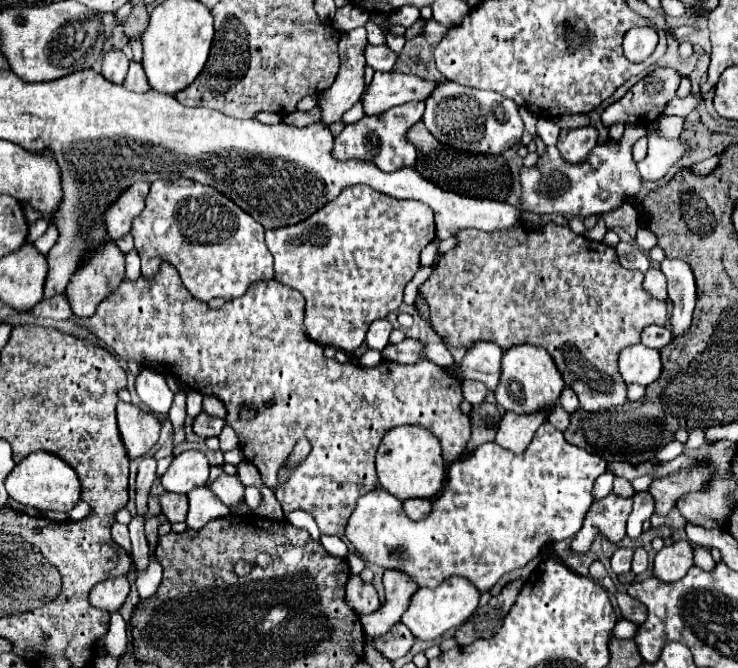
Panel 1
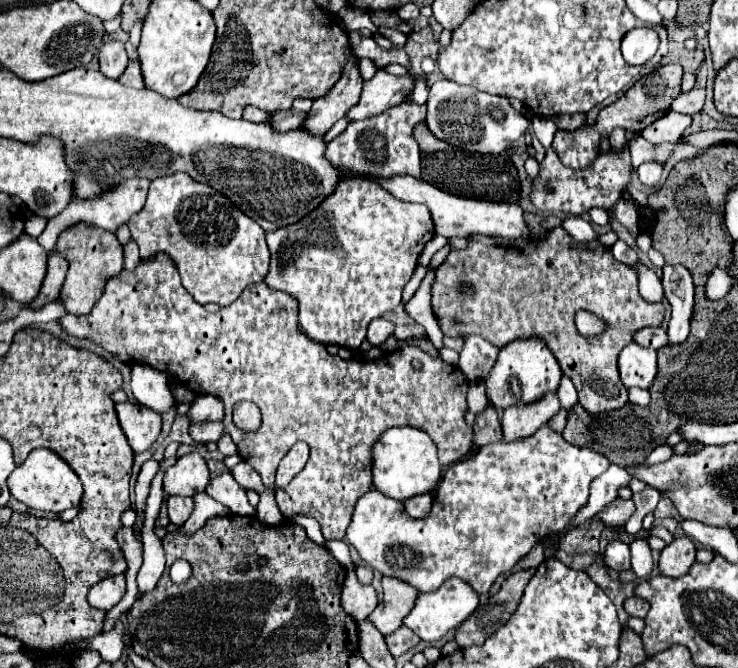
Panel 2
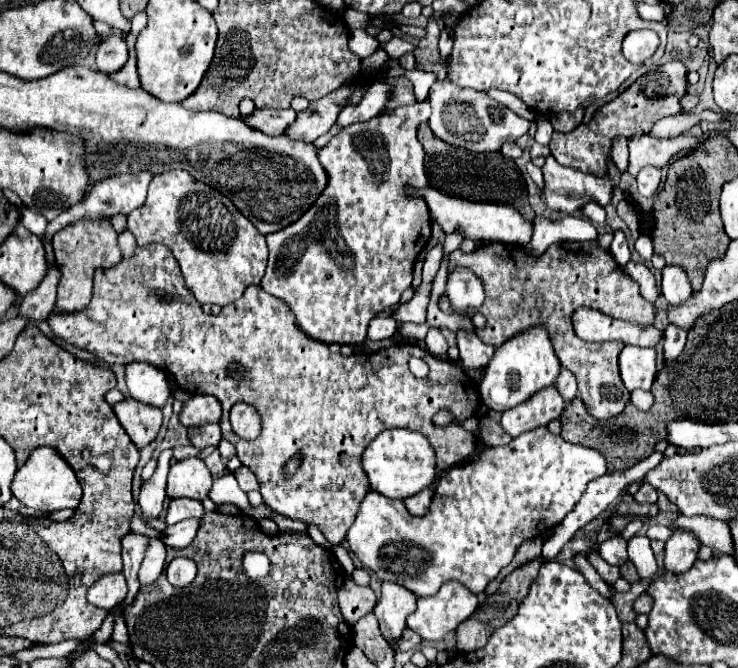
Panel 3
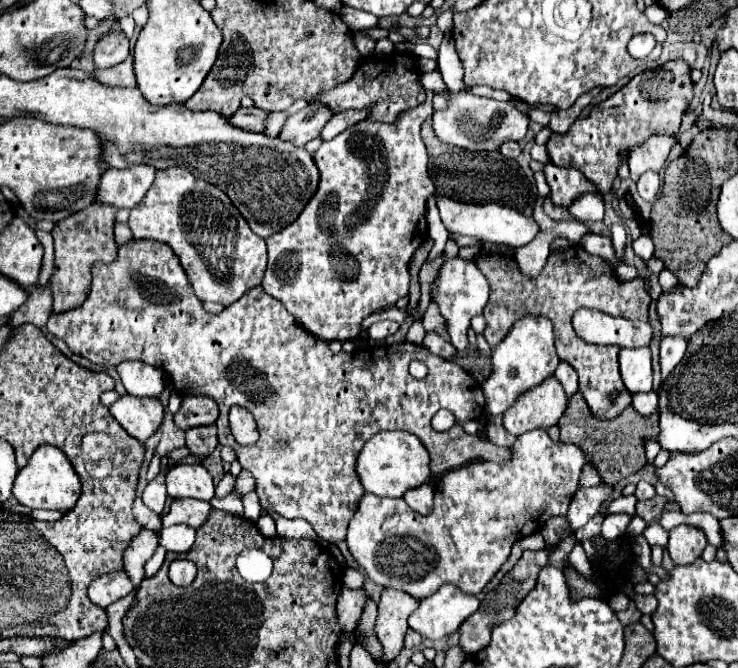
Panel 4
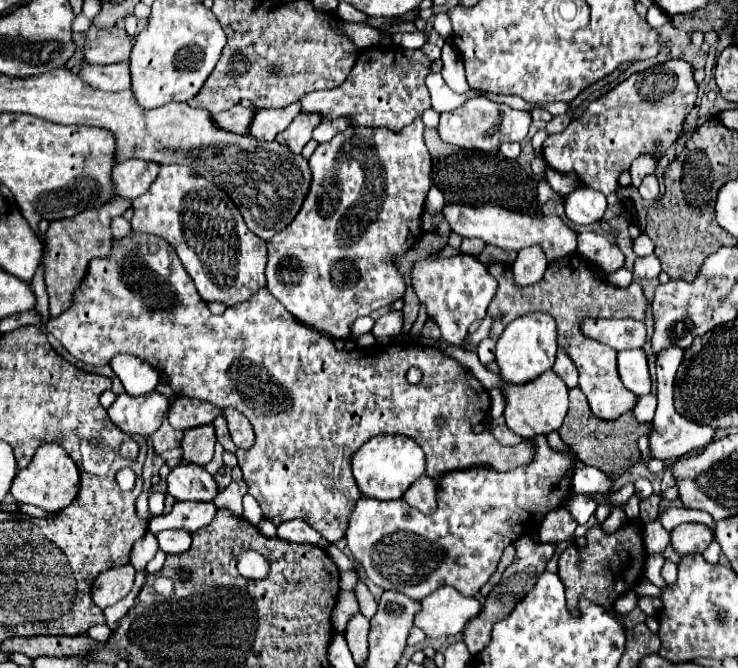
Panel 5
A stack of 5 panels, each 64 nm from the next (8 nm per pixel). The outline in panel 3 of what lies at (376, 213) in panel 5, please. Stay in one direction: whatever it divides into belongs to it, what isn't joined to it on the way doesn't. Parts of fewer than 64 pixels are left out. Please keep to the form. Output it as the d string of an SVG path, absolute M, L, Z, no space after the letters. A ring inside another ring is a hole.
M426 98L424 102L418 102L418 104L412 104L412 106L400 106L400 108L392 110L392 112L380 114L380 116L368 120L368 122L352 124L352 126L344 128L342 132L338 132L318 152L318 160L320 160L322 168L328 172L328 188L324 188L324 192L318 196L316 204L312 204L312 208L308 208L308 212L304 212L304 216L300 220L296 220L288 228L282 228L280 232L274 232L274 234L266 236L266 244L270 248L270 258L268 258L266 274L262 278L262 288L268 294L284 300L290 306L290 310L294 312L300 328L308 336L312 336L314 340L320 340L320 342L326 342L326 344L332 344L332 342L338 342L338 344L360 344L366 338L368 322L374 316L378 316L380 312L384 312L386 308L396 306L400 296L402 296L402 292L410 288L410 284L412 284L412 266L414 266L418 254L426 248L426 244L430 240L430 212L428 212L428 206L418 196L410 196L408 194L408 188L420 190L420 188L428 188L430 186L430 182L426 178L426 168L424 168L424 148L422 148L420 140L416 138L418 126L422 122L426 122L428 116L430 116L430 100Z

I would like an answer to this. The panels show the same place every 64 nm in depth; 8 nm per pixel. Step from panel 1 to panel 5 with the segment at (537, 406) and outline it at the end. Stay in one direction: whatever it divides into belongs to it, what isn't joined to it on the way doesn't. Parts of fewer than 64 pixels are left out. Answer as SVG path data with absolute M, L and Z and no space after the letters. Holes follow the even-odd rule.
M542 312L520 316L514 322L510 322L496 340L496 362L500 366L500 376L506 382L526 384L552 368L556 360L556 350L556 322L552 320L552 316ZM490 390L490 400L492 400L492 406L490 406L490 416L496 420L496 418L500 418L502 416L502 412L504 412L504 398L502 398L502 394L500 394L500 390Z

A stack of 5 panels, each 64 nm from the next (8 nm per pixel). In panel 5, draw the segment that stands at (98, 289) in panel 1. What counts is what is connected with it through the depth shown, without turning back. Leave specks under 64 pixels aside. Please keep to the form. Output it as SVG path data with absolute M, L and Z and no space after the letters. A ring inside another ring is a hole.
M114 200L104 204L98 210L82 212L72 218L56 220L48 226L44 234L44 256L42 256L42 266L44 266L44 282L46 290L50 296L50 318L56 318L70 306L72 292L78 288L80 280L86 274L88 262L92 258L106 258L112 250L112 232L110 232L110 222L114 216L124 214L130 208L130 200Z

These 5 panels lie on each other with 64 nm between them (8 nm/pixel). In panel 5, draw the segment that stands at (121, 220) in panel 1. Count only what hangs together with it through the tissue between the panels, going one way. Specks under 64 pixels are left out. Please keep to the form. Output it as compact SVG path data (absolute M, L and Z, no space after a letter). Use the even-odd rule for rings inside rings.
M124 160L116 162L112 178L116 184L116 196L134 200L142 196L160 172L160 164L148 160Z

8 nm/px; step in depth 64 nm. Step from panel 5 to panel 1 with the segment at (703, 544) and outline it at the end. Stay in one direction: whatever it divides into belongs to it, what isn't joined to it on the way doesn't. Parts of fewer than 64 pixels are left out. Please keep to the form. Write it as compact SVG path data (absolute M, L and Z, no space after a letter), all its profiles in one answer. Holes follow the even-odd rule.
M678 540L664 546L654 560L654 576L664 582L680 580L694 564L694 548L688 540Z

